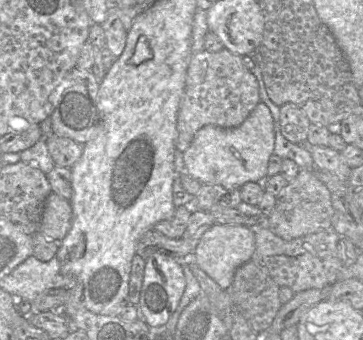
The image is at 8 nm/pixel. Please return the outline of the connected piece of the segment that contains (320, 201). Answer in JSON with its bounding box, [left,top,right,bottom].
[266,169,334,240]

